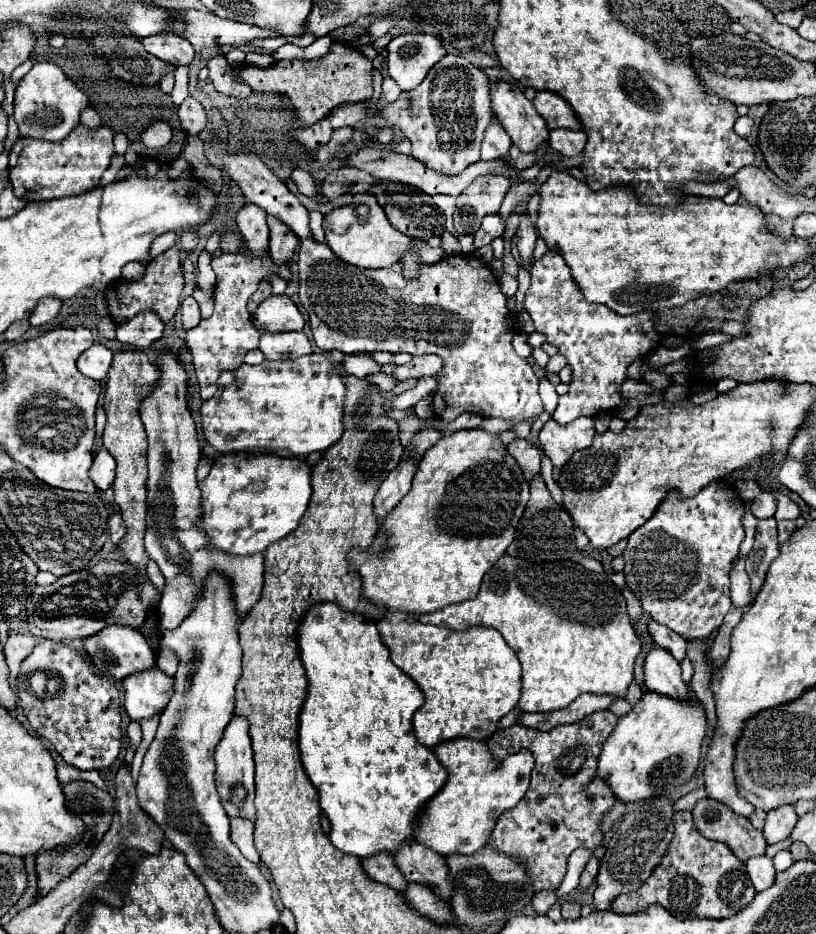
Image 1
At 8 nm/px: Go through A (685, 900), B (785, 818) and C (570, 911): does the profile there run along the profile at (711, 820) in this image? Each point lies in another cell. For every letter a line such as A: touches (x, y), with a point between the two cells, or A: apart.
A: touches (715, 839)
B: touches (764, 837)
C: apart

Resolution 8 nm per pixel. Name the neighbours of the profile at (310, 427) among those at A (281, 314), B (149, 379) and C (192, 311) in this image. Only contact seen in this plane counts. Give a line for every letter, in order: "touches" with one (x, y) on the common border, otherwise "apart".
A: apart
B: apart
C: apart

